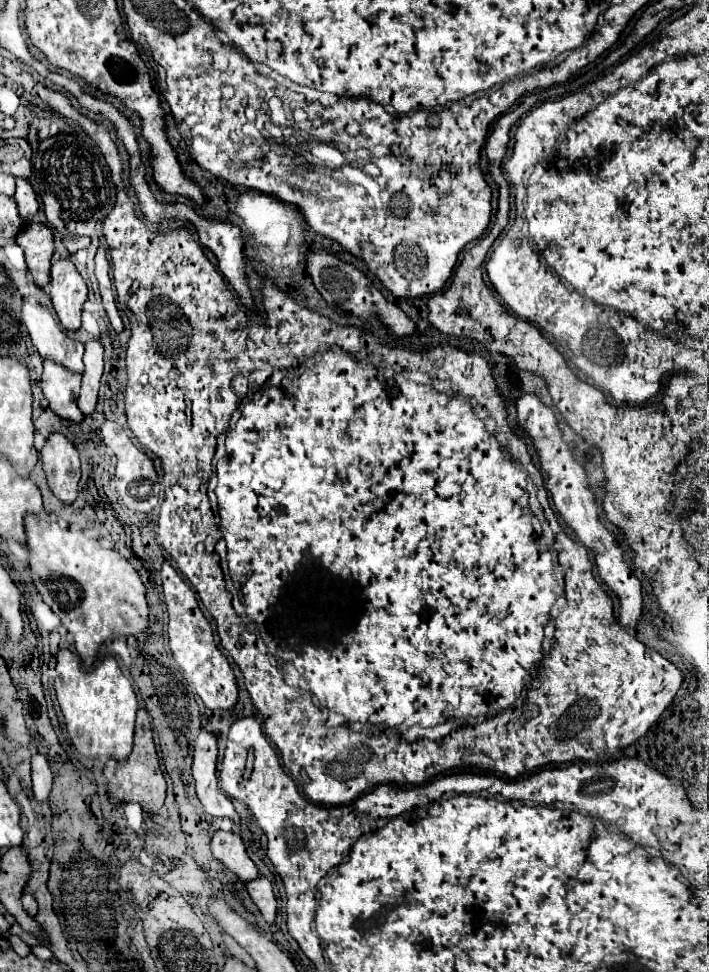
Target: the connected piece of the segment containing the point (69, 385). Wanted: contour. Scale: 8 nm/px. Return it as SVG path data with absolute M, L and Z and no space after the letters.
M44 359L44 373L40 379L44 397L48 399L50 409L56 415L76 423L84 419L82 411L76 405L76 397L80 393L80 379L80 373L68 371L68 367L60 367L50 359Z

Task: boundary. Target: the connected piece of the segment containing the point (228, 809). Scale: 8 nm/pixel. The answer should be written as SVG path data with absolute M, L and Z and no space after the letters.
M200 729L198 737L192 743L194 749L194 763L192 763L192 775L196 781L196 795L200 803L204 805L206 813L216 817L230 817L234 823L238 823L238 813L232 805L232 801L222 793L216 777L216 737L208 733L206 729Z

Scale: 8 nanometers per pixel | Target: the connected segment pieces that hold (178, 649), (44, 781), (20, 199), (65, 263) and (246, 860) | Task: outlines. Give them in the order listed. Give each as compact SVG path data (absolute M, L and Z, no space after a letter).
M170 563L162 565L162 587L164 587L164 601L168 607L168 637L170 637L170 649L184 671L184 677L194 685L196 693L204 701L208 709L230 709L236 705L238 699L238 687L234 671L228 663L228 659L218 651L212 635L212 625L204 617L202 609L198 607L196 593L192 587L184 583L184 579L176 573L176 569Z
M34 753L32 755L32 791L34 799L38 803L48 803L50 801L50 791L52 791L52 771L44 755Z
M16 177L16 193L14 193L14 201L18 203L20 209L20 217L24 221L32 221L34 215L38 213L38 199L36 193L32 189L32 185L26 179Z
M58 259L50 269L50 277L52 277L50 297L56 315L66 329L76 331L80 327L82 303L86 301L88 295L86 283L70 259Z
M216 831L212 835L212 853L218 861L222 861L232 873L236 873L242 881L252 881L258 877L258 869L246 853L246 847L236 833Z

